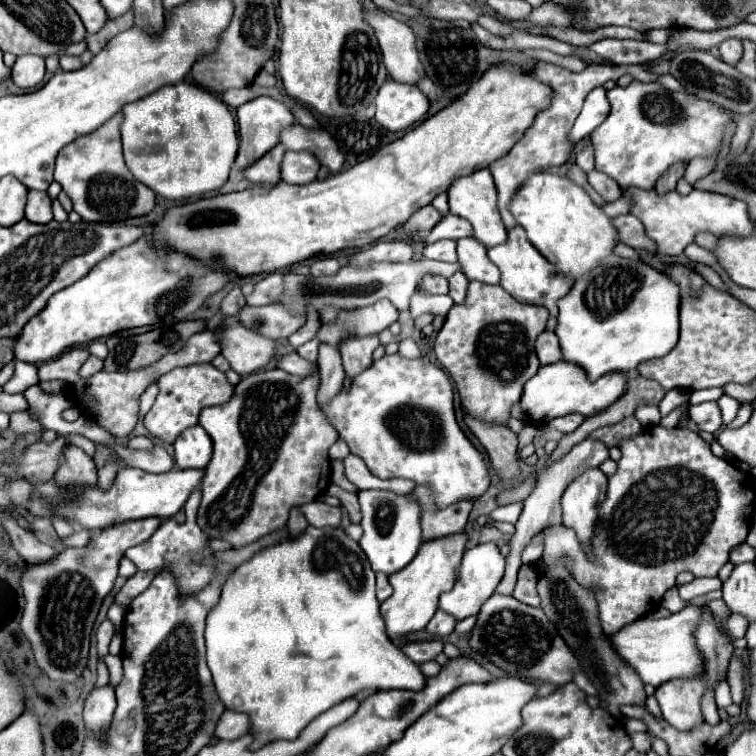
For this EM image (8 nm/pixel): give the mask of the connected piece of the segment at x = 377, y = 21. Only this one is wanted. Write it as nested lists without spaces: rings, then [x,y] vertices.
[[[364,8],[364,20],[378,38],[388,74],[398,82],[416,84],[424,76],[424,68],[418,60],[416,40],[410,26],[394,20],[382,8]]]

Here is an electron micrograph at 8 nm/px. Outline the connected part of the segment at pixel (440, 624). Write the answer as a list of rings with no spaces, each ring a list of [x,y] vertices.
[[[438,610],[438,612],[434,614],[434,618],[428,622],[426,630],[428,630],[430,634],[434,634],[434,636],[448,636],[450,632],[454,632],[454,626],[456,626],[454,616],[450,616],[448,612]]]

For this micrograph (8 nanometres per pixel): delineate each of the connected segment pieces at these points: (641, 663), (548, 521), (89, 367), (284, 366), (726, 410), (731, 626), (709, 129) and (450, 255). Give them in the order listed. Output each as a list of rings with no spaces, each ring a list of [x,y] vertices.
[[[686,606],[682,612],[676,612],[668,618],[660,620],[646,620],[640,618],[616,634],[610,636],[616,652],[642,676],[644,684],[652,684],[658,688],[660,684],[674,680],[674,678],[702,678],[704,676],[704,658],[698,652],[694,630],[700,624],[704,608],[700,606]]]
[[[584,440],[580,444],[576,444],[566,456],[562,456],[560,460],[552,462],[536,480],[536,486],[532,490],[532,494],[522,502],[524,508],[522,508],[522,514],[520,514],[520,520],[516,522],[516,532],[510,540],[512,544],[512,550],[506,558],[506,574],[498,586],[498,594],[504,594],[504,596],[510,596],[512,590],[514,590],[514,584],[516,584],[516,576],[518,576],[518,570],[522,566],[522,560],[520,560],[520,554],[524,550],[524,546],[532,540],[532,536],[536,536],[538,532],[542,532],[542,528],[546,526],[552,526],[552,524],[562,524],[562,508],[560,508],[560,498],[562,498],[562,492],[568,488],[568,484],[578,478],[586,468],[598,468],[604,460],[608,458],[608,448],[598,442],[598,440]]]
[[[90,356],[90,358],[84,362],[84,366],[80,368],[80,376],[82,376],[82,378],[90,378],[90,376],[94,376],[96,372],[100,372],[102,366],[104,366],[104,362],[102,362],[100,358]]]
[[[296,352],[292,354],[284,354],[276,360],[276,368],[280,370],[286,370],[290,374],[296,374],[296,376],[310,376],[312,370],[314,370],[314,364],[310,364],[308,360],[300,358]]]
[[[724,394],[724,396],[718,400],[718,404],[720,404],[720,410],[722,410],[724,424],[730,424],[730,422],[736,418],[736,412],[738,412],[738,408],[740,408],[740,402]]]
[[[732,614],[726,622],[726,630],[728,630],[730,638],[744,638],[746,628],[748,628],[748,622],[742,616],[736,616],[736,614]]]
[[[634,80],[628,86],[616,86],[608,92],[608,100],[612,104],[610,116],[592,132],[594,140],[594,154],[596,154],[596,170],[608,174],[618,182],[620,188],[636,186],[650,190],[654,188],[656,180],[676,162],[688,162],[696,156],[710,156],[722,146],[722,130],[724,124],[730,122],[732,118],[722,112],[722,106],[700,100],[692,94],[684,92],[670,92],[662,88],[662,84],[652,82],[644,84]]]
[[[438,240],[424,248],[424,258],[442,260],[442,262],[456,262],[456,242],[454,240]]]

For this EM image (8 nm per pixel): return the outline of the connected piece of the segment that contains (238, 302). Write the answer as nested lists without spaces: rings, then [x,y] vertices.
[[[234,286],[226,295],[222,304],[220,304],[220,312],[226,316],[236,316],[238,310],[246,305],[246,298],[239,286]]]

